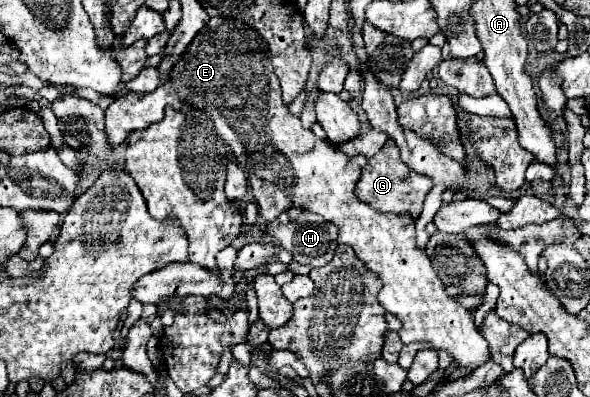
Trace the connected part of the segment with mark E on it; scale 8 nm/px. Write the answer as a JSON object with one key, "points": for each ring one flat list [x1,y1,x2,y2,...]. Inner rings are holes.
{"points":[[210,18,180,60,174,62,170,78,164,84,150,94,130,92,118,96,106,108,110,144,118,146,128,140,132,130,146,128,152,120,162,120,166,106,202,112,212,122,216,136,222,136,236,158,254,156,248,182,254,198,262,204,264,220,272,222,286,208,302,206,336,224,338,244,352,246,356,258,382,280,384,286,378,292,378,302,402,322,398,334,404,344,426,342,436,352,448,352,456,368,476,370,490,360,488,344,476,330,470,310,446,294,446,286,440,282,428,256,416,246,410,216,384,214,360,202,354,196,360,170,336,146,306,130,300,118,292,116,282,104,280,82,270,62,268,44,254,28,234,18],[246,144,252,144,252,152,250,146,248,150,244,148]]}

